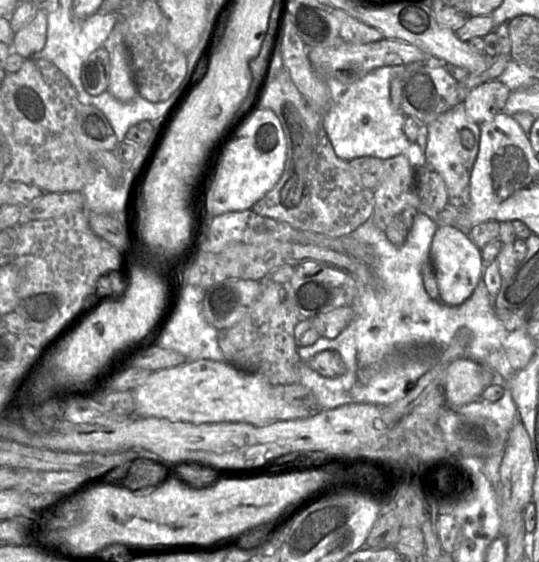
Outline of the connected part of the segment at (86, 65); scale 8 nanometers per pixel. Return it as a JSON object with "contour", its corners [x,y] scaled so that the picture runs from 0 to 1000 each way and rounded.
{"contour":[[[189,82],[171,93],[152,114],[150,144],[158,162],[171,171],[180,171],[199,162],[202,130],[202,94]]]}

